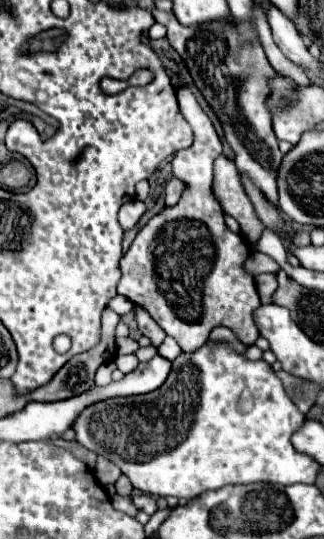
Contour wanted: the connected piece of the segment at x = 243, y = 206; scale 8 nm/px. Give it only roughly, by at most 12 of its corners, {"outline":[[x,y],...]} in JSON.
{"outline":[[219,156],[213,178],[223,212],[255,243],[265,227],[241,186],[235,162]]}

